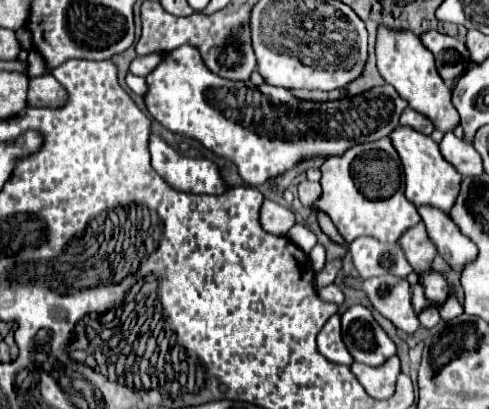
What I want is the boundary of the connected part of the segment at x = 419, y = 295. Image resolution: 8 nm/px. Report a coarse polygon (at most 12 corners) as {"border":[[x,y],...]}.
{"border":[[413,285],[413,307],[419,313],[427,307],[423,285]]}

